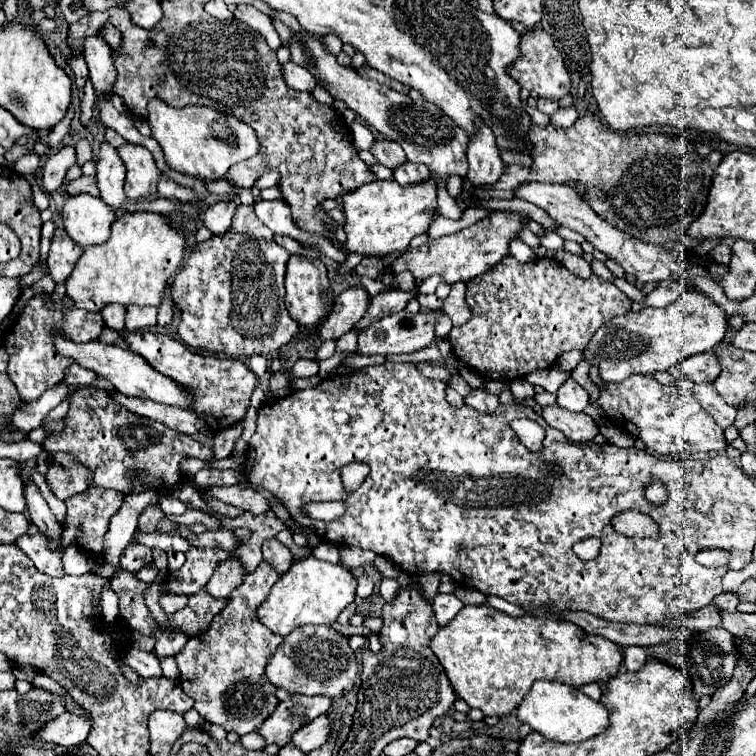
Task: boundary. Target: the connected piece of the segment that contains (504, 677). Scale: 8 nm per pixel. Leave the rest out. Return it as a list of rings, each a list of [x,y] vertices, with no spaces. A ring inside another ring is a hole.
[[[486,604],[464,606],[448,626],[438,630],[438,634],[430,642],[430,648],[444,666],[456,696],[466,700],[470,708],[480,708],[486,716],[510,714],[528,694],[534,680],[560,680],[562,684],[578,688],[588,682],[602,682],[614,678],[622,664],[622,654],[612,640],[586,634],[580,626],[568,620],[542,618],[532,614],[508,616]]]

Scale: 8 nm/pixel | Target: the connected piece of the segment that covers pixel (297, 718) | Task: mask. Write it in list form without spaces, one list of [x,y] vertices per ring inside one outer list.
[[[290,694],[290,700],[278,702],[276,710],[262,722],[258,734],[276,746],[284,746],[290,742],[292,734],[324,714],[330,706],[330,698],[324,696],[304,696],[304,694]]]

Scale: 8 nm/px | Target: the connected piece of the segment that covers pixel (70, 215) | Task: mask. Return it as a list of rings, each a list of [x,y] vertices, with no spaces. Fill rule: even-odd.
[[[80,194],[80,196],[68,196],[64,210],[62,210],[62,220],[64,220],[64,228],[68,232],[68,236],[80,246],[80,248],[88,248],[94,244],[104,244],[110,238],[110,226],[116,220],[114,208],[108,208],[106,202],[102,202],[100,198],[94,198],[90,194]]]

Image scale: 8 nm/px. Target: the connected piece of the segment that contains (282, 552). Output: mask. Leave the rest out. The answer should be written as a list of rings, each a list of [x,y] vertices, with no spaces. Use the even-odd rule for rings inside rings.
[[[276,538],[264,540],[262,552],[264,552],[264,560],[268,560],[272,566],[276,566],[276,570],[280,574],[284,574],[292,566],[292,554],[290,554],[290,550],[282,542],[278,542]]]

